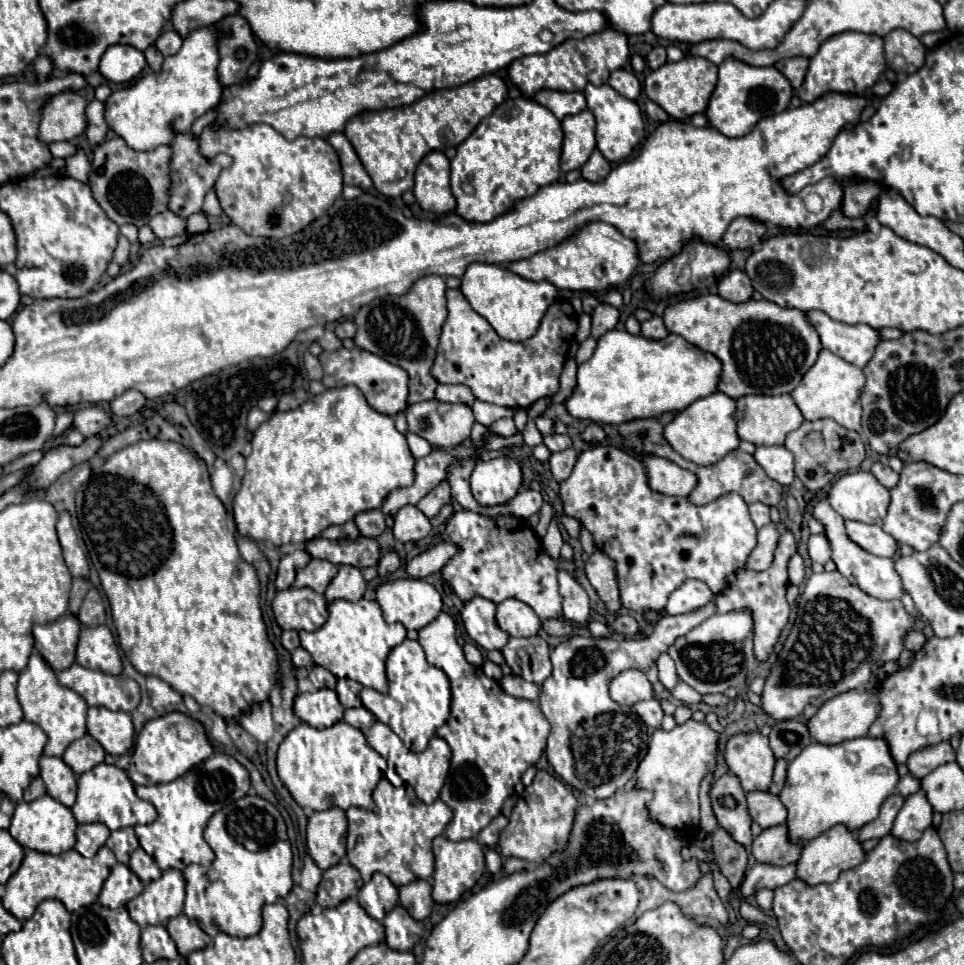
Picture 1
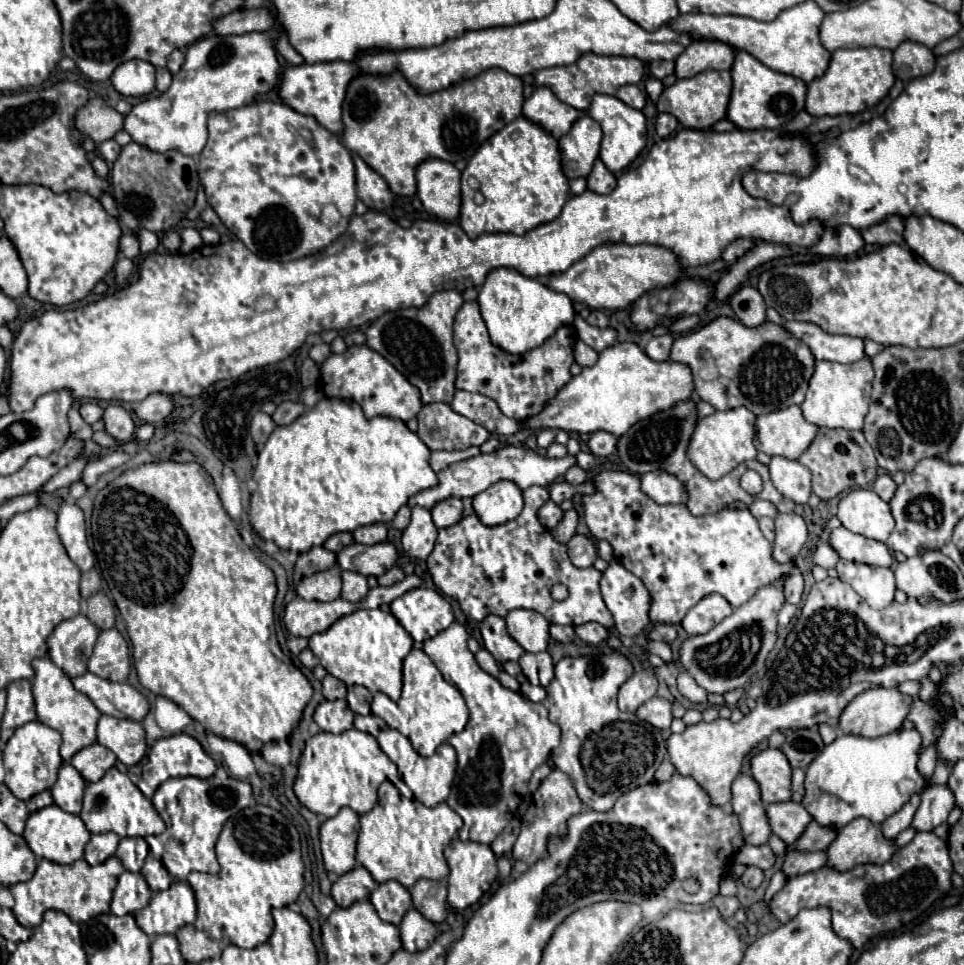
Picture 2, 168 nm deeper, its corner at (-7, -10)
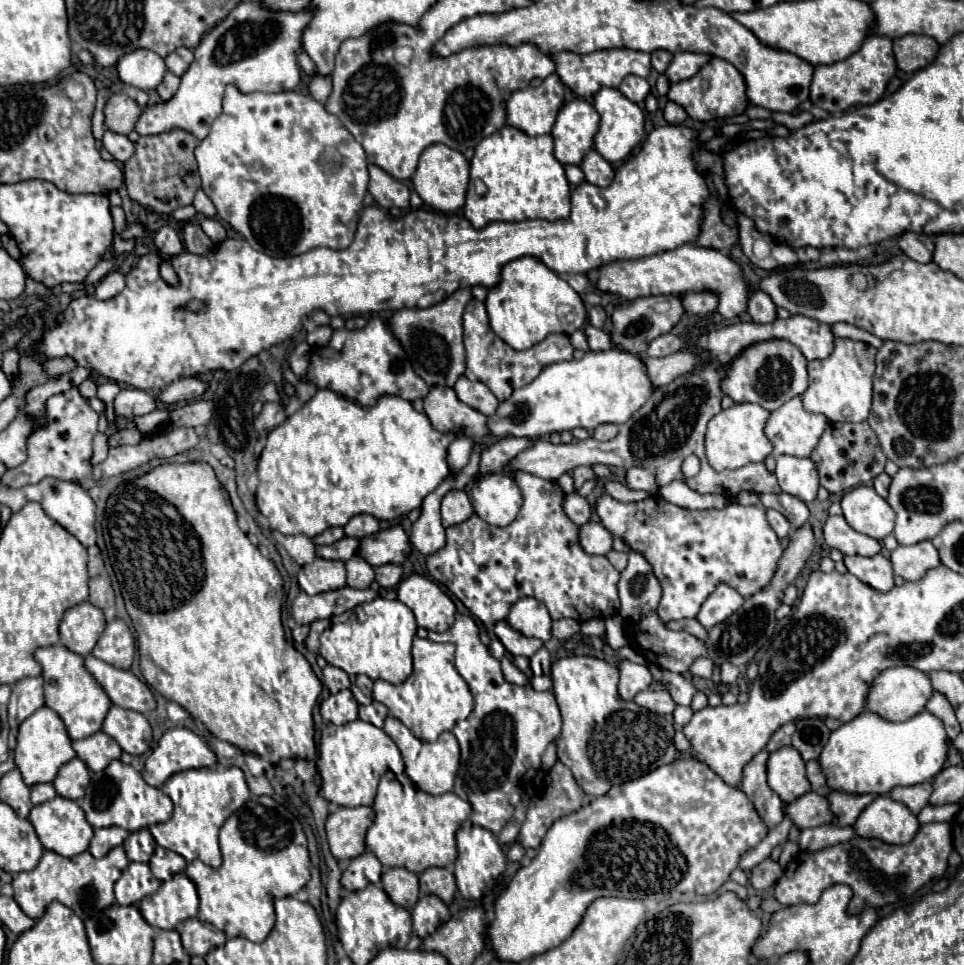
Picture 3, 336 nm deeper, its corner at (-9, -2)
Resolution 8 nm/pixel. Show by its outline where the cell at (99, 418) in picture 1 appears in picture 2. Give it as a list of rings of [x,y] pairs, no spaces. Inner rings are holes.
[[[109,405],[103,415],[105,429],[117,439],[117,441],[129,441],[135,433],[135,421],[131,411],[127,411],[123,405]]]

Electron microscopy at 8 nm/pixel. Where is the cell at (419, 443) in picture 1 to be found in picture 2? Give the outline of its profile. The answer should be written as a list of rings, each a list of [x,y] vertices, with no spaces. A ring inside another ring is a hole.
[[[469,447],[465,451],[433,451],[431,453],[431,467],[435,473],[439,473],[443,467],[463,461],[463,459],[469,459],[471,455],[477,455],[477,453],[479,453],[477,447]]]

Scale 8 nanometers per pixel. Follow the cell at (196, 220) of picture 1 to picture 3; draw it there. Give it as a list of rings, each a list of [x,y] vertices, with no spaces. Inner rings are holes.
[[[205,217],[203,221],[201,221],[201,227],[203,227],[203,231],[209,235],[209,239],[213,241],[213,243],[221,243],[227,235],[225,235],[225,227],[217,221],[217,219],[209,219],[209,217]]]

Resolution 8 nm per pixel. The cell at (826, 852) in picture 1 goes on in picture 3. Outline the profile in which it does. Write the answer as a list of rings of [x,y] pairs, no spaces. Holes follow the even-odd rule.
[[[875,797],[869,807],[857,817],[853,829],[857,837],[879,839],[889,845],[905,845],[917,833],[919,821],[909,815],[901,803],[893,803],[889,797]]]

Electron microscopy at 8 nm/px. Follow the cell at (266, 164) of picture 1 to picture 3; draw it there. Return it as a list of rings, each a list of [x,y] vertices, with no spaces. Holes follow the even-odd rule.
[[[227,87],[225,97],[223,97],[223,113],[215,119],[209,135],[201,141],[201,145],[195,151],[197,163],[199,163],[199,175],[203,181],[203,191],[207,197],[213,201],[217,207],[217,215],[229,223],[237,233],[241,233],[247,243],[265,255],[271,257],[293,257],[301,255],[309,249],[315,247],[329,247],[329,249],[345,249],[355,237],[355,229],[359,223],[359,215],[363,209],[363,197],[367,193],[367,183],[369,183],[369,173],[367,173],[367,159],[363,147],[337,123],[335,115],[329,115],[327,109],[317,103],[311,95],[295,93],[295,91],[281,91],[281,93],[253,93],[253,95],[241,95],[237,87]]]

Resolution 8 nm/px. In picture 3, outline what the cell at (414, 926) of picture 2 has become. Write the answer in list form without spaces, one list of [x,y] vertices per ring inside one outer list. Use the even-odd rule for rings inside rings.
[[[435,895],[421,897],[411,911],[413,935],[423,939],[423,937],[431,935],[441,923],[447,923],[449,917],[451,917],[449,909],[445,903],[441,903],[441,899],[437,899]]]

